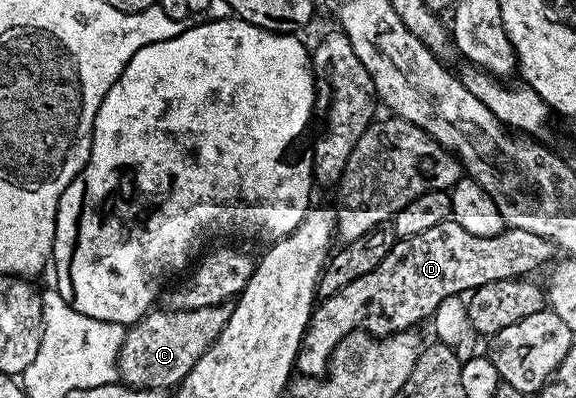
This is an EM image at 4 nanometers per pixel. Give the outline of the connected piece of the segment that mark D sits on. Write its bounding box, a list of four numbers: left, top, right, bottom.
[295,220,555,378]

